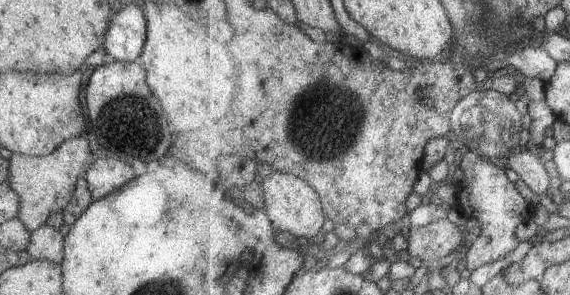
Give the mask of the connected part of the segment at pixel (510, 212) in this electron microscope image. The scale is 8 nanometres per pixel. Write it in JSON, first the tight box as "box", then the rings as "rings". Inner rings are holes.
{"box":[456,148,533,272],"rings":[[[475,148],[465,151],[463,155],[464,157],[459,167],[463,171],[464,176],[457,186],[456,193],[459,193],[459,200],[456,203],[461,202],[461,205],[459,205],[459,209],[463,212],[461,214],[465,214],[469,218],[476,218],[481,225],[480,235],[472,242],[464,256],[465,269],[473,272],[485,264],[491,264],[500,258],[505,258],[507,253],[517,247],[519,243],[519,240],[517,240],[517,226],[530,222],[529,219],[533,216],[533,207],[523,198],[523,194],[517,190],[517,186],[509,180],[505,168],[491,164],[487,158],[481,157],[481,154]]]}

